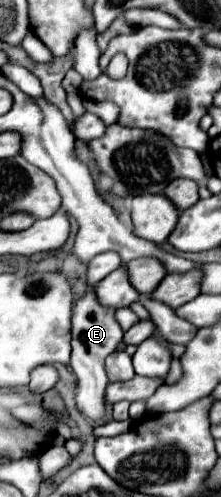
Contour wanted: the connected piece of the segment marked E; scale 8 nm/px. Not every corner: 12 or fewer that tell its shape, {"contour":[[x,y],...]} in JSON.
{"contour":[[95,287],[73,307],[77,407],[105,415],[105,357],[123,329]]}

